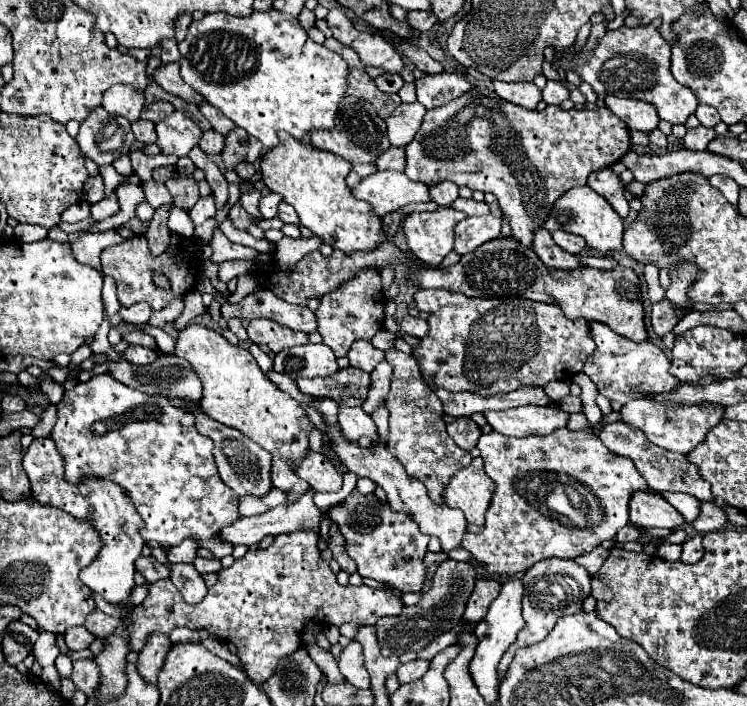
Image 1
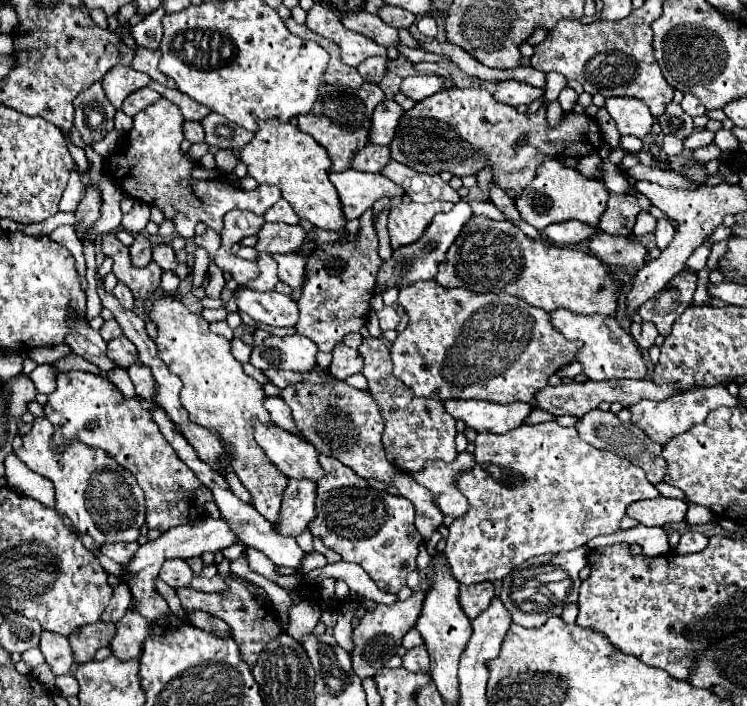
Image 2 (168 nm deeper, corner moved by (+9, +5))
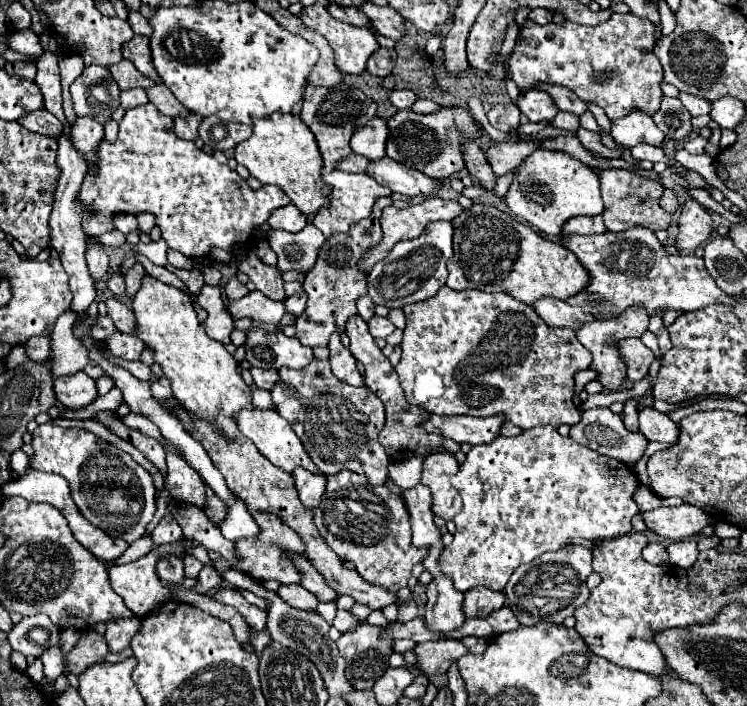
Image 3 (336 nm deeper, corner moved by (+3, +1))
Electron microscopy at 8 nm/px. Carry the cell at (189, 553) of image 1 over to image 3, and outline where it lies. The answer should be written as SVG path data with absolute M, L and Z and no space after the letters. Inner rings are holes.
M174 542L174 544L164 544L164 546L158 546L154 548L150 554L146 554L144 558L136 560L136 562L130 562L130 564L116 564L108 570L108 576L110 576L110 582L112 582L112 588L118 596L122 596L124 604L136 614L136 616L146 616L150 610L158 608L162 602L166 602L168 598L172 598L172 592L168 586L164 586L160 582L160 578L156 576L156 560L162 556L162 554L178 554L178 556L184 556L184 548L182 544Z

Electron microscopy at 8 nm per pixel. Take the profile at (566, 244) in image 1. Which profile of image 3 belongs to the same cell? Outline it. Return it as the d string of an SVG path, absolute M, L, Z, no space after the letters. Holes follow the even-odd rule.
M602 216L572 218L562 228L562 234L604 234L604 232L606 232L606 226L602 222Z

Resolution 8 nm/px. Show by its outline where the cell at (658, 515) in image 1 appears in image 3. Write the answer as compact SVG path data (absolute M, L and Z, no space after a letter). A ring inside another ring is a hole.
M682 504L676 508L660 506L656 510L644 512L642 520L646 522L648 530L670 540L690 538L694 534L700 534L706 526L714 524L714 520L704 510L690 504Z

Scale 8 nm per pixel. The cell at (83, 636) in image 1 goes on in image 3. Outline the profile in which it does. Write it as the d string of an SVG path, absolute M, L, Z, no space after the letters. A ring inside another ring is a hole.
M52 646L52 648L48 648L40 658L42 658L42 662L44 662L44 674L46 674L46 678L48 678L50 682L56 680L56 678L64 672L60 646Z

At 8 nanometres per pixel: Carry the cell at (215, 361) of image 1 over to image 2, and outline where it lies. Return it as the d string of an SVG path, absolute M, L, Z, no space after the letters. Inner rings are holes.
M164 296L156 300L150 310L150 320L158 324L158 356L184 384L180 390L180 400L188 410L190 420L194 424L220 432L222 438L234 446L232 468L252 494L252 506L266 520L276 522L282 492L288 486L288 476L276 470L276 466L266 458L264 450L254 440L254 420L274 424L262 406L266 398L262 384L244 372L242 364L232 356L230 342L210 332L210 324L202 316L192 314L176 298Z

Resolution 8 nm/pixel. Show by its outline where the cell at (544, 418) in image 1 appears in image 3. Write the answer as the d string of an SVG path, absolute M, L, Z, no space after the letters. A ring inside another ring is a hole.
M430 416L424 422L424 430L440 434L444 438L452 438L454 442L470 442L486 444L498 436L500 426L504 424L504 416L488 416L488 418L472 418L472 416Z

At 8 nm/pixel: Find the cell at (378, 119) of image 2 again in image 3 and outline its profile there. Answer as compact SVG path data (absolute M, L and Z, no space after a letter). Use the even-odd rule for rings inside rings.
M372 118L370 122L366 122L364 128L356 130L356 134L352 136L352 152L360 154L368 160L380 160L386 156L386 138L388 138L388 126L384 118Z

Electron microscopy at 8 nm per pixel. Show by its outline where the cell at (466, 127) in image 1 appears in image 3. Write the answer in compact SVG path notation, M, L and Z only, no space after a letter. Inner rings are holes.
M440 108L438 114L416 114L412 110L398 110L390 120L388 120L388 142L386 142L386 154L406 166L412 166L430 178L452 178L464 170L464 160L460 152L460 142L464 138L478 138L476 134L476 124L472 122L470 114L464 108Z

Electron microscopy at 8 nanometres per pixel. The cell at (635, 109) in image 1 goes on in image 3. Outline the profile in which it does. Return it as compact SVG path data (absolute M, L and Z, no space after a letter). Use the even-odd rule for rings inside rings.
M634 110L632 114L614 120L612 122L612 138L624 146L634 148L636 144L650 144L650 146L662 146L664 134L660 134L660 128L652 122L652 118L640 110Z

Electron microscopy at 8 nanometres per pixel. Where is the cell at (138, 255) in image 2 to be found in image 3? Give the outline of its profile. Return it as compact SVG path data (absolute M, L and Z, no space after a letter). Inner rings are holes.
M138 262L134 264L130 270L126 270L124 274L124 282L126 282L126 298L134 298L134 294L140 288L140 280L144 276L144 266Z

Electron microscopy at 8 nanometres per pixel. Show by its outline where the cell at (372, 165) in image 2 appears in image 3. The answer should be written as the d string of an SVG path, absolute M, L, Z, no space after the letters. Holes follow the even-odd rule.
M350 154L348 158L342 158L336 168L338 170L344 170L344 172L364 172L368 166L368 160L366 158L360 158L358 154Z

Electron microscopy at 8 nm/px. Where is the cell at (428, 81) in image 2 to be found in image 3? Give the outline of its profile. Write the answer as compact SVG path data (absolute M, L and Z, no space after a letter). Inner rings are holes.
M392 90L388 100L398 110L404 110L404 108L410 108L416 102L416 94L412 90Z

